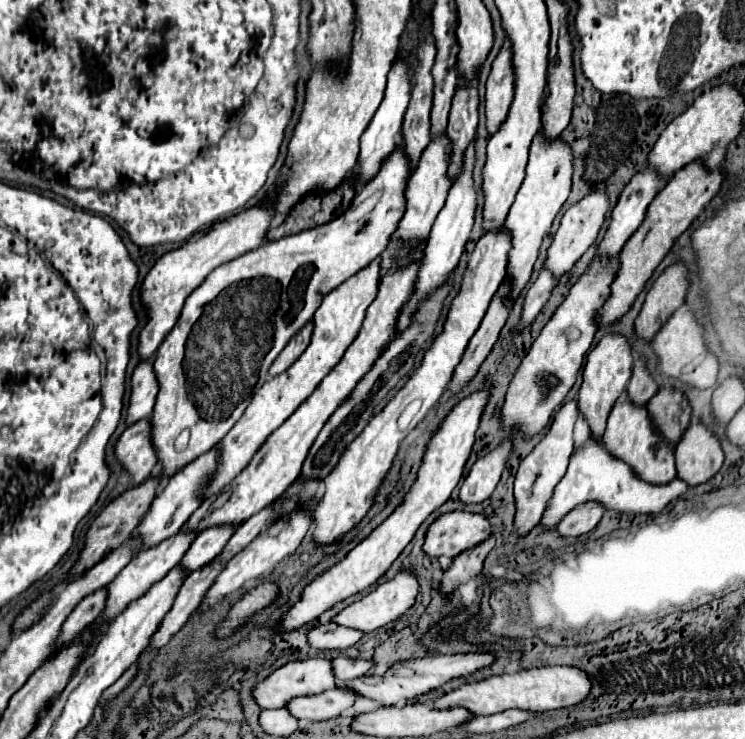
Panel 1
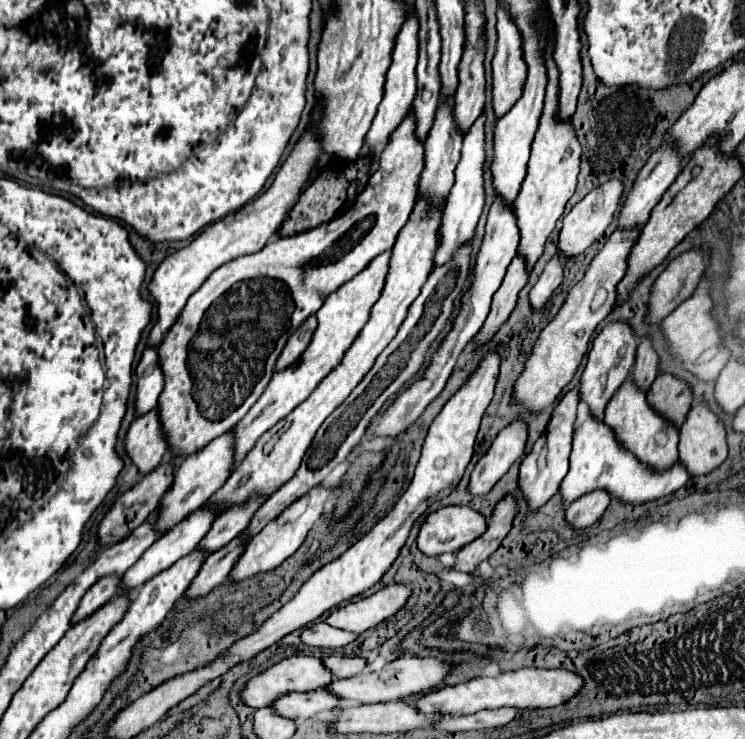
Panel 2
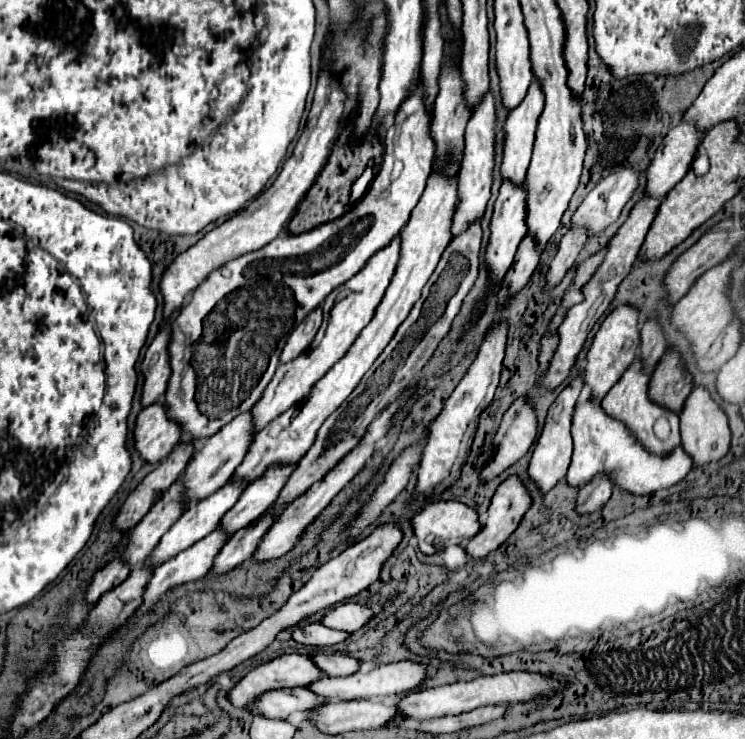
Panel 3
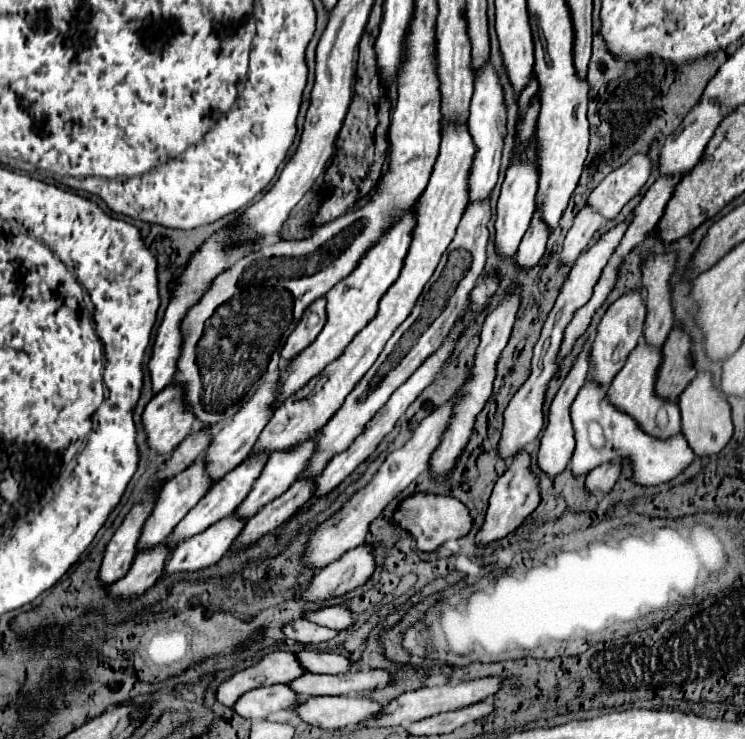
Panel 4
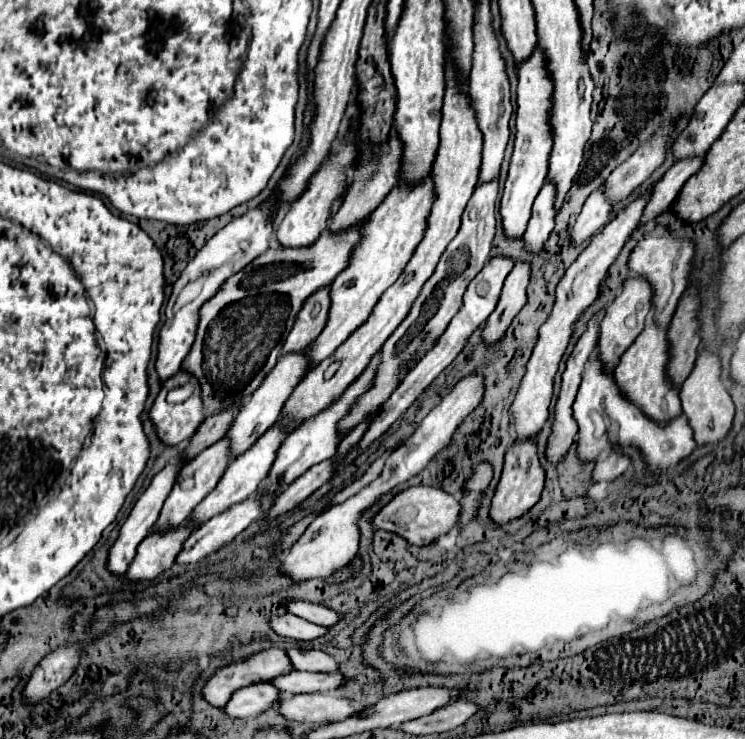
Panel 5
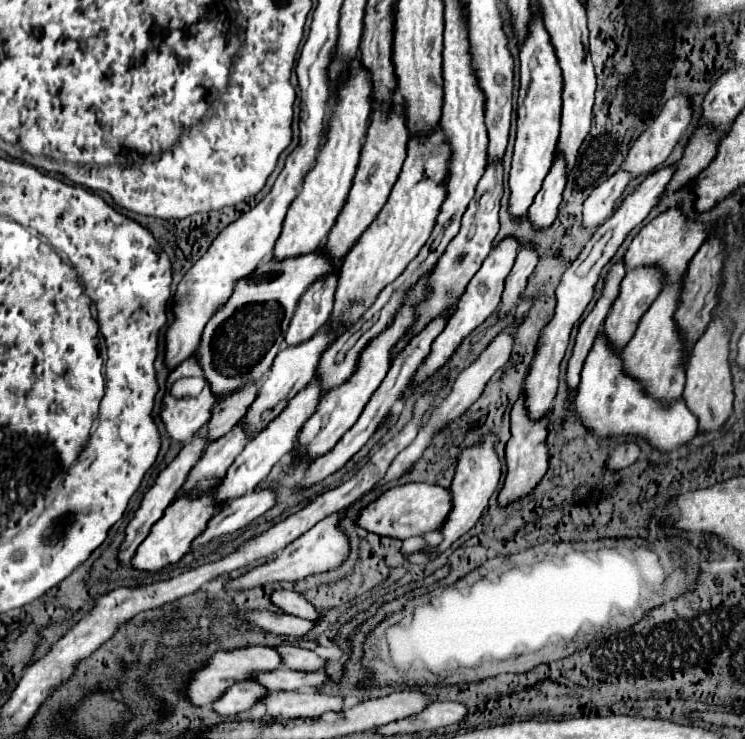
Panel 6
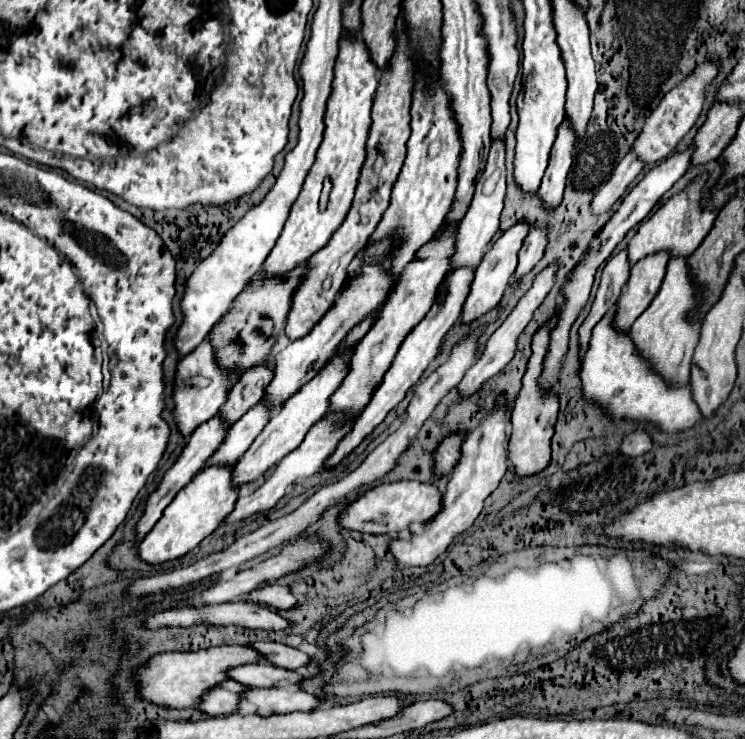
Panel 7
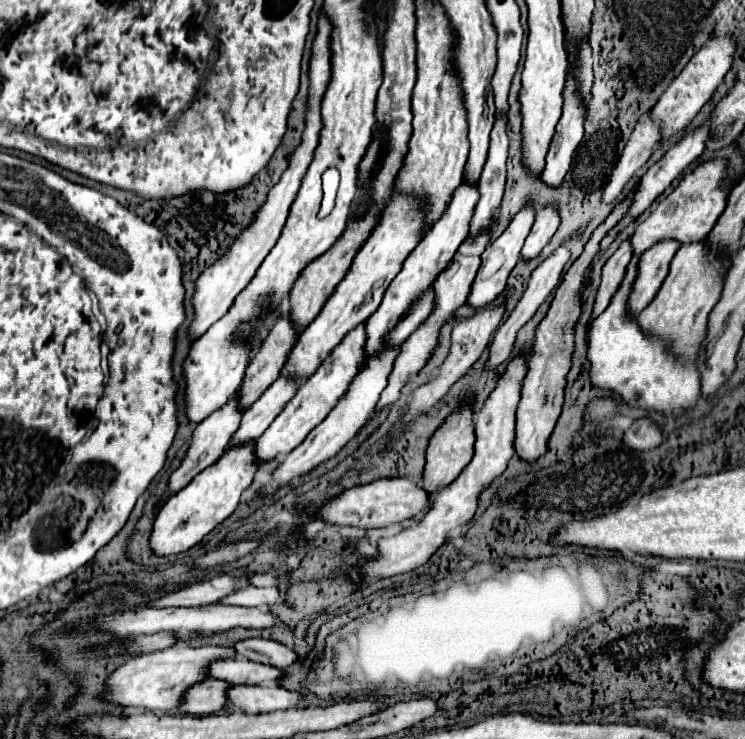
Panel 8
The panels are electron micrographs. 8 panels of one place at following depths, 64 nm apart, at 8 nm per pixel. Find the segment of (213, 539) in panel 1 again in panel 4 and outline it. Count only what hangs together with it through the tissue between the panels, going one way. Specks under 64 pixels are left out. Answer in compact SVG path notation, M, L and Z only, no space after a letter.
M316 438L288 450L288 452L274 452L266 468L262 470L262 476L254 482L254 488L250 490L250 496L246 496L246 502L234 510L234 516L240 520L250 520L252 516L258 514L266 502L274 500L274 496L282 496L286 488L298 478L298 474L306 468L310 456L314 454L316 448Z

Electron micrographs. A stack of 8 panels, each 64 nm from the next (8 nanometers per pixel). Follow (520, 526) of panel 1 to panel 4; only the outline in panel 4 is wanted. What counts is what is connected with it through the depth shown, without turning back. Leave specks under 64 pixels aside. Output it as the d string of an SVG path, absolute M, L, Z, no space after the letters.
M584 348L584 352L578 356L578 360L574 362L568 378L564 380L562 388L558 390L556 398L550 404L550 412L548 412L548 424L544 430L544 436L540 440L540 448L538 448L538 468L548 476L548 478L556 478L560 472L566 470L570 456L574 452L574 432L572 432L572 422L570 422L570 406L574 402L574 396L578 396L582 384L586 382L586 374L588 374L588 348Z

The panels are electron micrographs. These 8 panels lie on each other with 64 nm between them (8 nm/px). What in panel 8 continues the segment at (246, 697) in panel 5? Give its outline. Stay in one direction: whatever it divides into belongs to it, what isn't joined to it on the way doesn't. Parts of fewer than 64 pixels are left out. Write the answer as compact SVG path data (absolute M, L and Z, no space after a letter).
M204 680L200 684L194 684L182 702L182 710L194 716L210 716L220 710L226 710L226 684L224 680Z

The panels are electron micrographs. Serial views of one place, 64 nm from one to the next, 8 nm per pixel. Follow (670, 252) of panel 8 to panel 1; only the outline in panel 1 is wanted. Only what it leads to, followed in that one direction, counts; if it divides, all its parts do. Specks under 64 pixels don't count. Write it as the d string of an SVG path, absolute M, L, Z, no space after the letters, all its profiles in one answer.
M608 334L604 336L596 348L588 354L588 362L584 368L584 382L580 388L580 400L578 410L588 422L590 434L594 438L602 438L606 430L606 420L610 416L610 408L616 404L616 400L626 392L626 384L632 376L632 352L624 336Z

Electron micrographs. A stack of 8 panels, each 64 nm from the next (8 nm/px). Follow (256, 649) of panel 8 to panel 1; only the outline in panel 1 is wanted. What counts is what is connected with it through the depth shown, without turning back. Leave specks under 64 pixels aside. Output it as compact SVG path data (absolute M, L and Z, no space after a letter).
M334 658L332 660L332 666L334 666L334 674L340 682L346 682L346 680L354 680L358 676L364 676L372 666L374 662L372 660L350 660L350 658Z

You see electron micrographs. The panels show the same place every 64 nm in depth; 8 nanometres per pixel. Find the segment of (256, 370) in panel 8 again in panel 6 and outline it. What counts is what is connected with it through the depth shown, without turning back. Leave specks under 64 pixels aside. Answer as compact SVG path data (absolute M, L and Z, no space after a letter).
M252 384L216 404L212 408L212 418L206 424L206 438L214 442L222 438L226 432L230 432L230 428L234 428L234 424L238 424L238 420L246 414L246 408L252 404L254 398L256 398L256 386Z

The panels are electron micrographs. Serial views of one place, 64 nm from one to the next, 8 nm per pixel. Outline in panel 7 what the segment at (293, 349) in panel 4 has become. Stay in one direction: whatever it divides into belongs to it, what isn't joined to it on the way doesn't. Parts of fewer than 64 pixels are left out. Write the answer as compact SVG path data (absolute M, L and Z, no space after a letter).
M396 28L396 52L392 56L390 68L382 72L380 86L374 98L372 126L370 126L370 136L366 142L366 160L364 160L364 166L358 178L354 204L350 206L350 212L346 214L342 228L338 228L338 232L334 232L334 236L330 238L330 244L318 250L308 262L310 272L292 298L292 310L286 322L288 340L298 340L298 336L306 336L306 332L310 332L310 328L314 328L318 320L322 320L324 312L328 312L334 306L334 300L344 284L346 268L350 260L356 256L356 252L364 248L368 236L374 232L384 210L388 208L390 192L404 164L406 142L410 136L410 102L412 102L412 86L414 86L410 74L412 74L410 50L406 46L402 28Z

